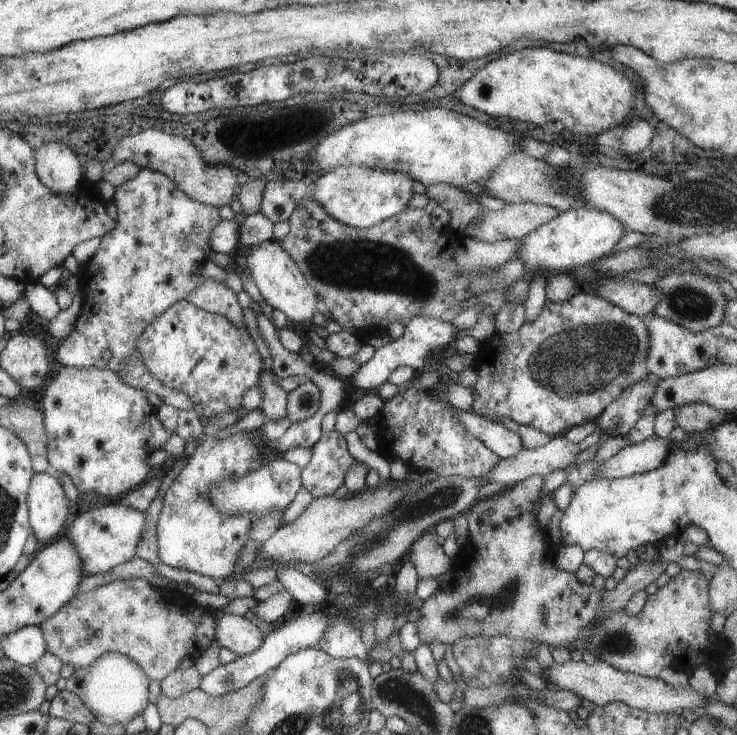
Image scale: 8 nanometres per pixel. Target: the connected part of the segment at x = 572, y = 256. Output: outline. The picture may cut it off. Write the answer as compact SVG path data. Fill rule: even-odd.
M582 205L580 208L561 212L550 222L540 225L523 237L516 258L521 258L525 263L524 268L533 270L534 274L550 276L554 273L571 273L579 266L592 264L608 255L627 232L620 219L612 213Z

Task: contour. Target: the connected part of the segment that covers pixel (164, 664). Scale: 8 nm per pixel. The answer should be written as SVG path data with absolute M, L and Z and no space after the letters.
M135 578L110 581L85 593L78 593L62 609L47 618L39 627L46 639L47 652L60 657L63 664L74 668L90 666L104 653L116 651L135 660L148 675L150 681L162 681L179 668L179 660L185 656L196 658L215 640L217 622L223 614L243 616L257 607L254 597L235 598L228 605L217 609L194 607L190 598L176 594L176 590L162 590L152 586L146 579Z

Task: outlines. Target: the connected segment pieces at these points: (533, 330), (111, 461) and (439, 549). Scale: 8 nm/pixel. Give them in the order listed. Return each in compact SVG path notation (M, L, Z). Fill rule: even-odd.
M578 290L570 300L565 300L561 303L547 300L542 307L541 313L533 321L522 323L518 330L511 333L495 332L488 339L481 342L480 350L475 354L472 365L478 371L478 380L471 388L473 402L470 410L485 417L504 418L505 416L520 425L541 430L546 434L550 433L554 436L563 434L572 427L594 420L600 413L604 412L604 409L611 402L614 402L620 396L620 393L623 393L629 386L634 385L635 382L648 378L650 372L647 369L646 360L650 346L651 337L650 331L647 329L646 319L625 311L622 307L611 303L600 295Z
M62 365L48 384L39 407L47 432L50 470L58 476L70 476L80 492L96 490L102 496L122 497L144 482L150 470L148 460L163 448L172 435L159 418L158 406L148 402L145 391L129 385L116 371L110 369Z
M430 530L424 532L412 543L408 558L422 578L436 578L455 569L455 563L448 558L443 546L436 541L438 534Z

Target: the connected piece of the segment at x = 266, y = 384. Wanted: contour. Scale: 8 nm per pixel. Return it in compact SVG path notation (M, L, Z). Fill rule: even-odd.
M264 365L264 370L259 376L259 386L263 391L263 402L261 403L261 408L265 414L266 420L278 420L287 416L287 393L278 385L277 376L274 374L272 369L266 369Z

